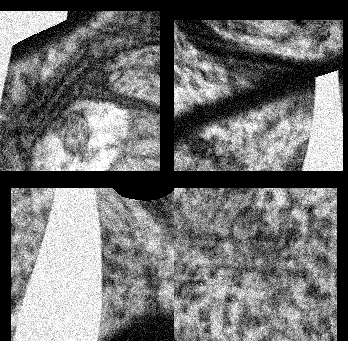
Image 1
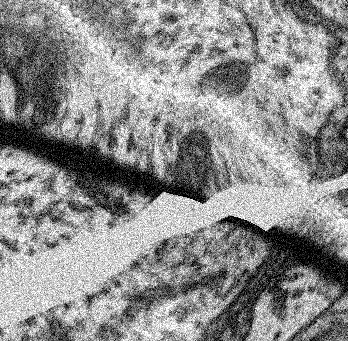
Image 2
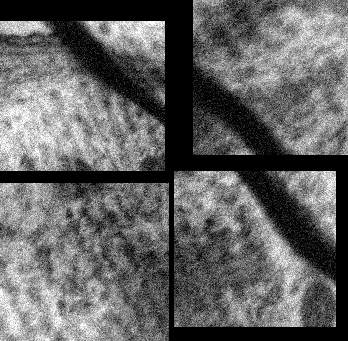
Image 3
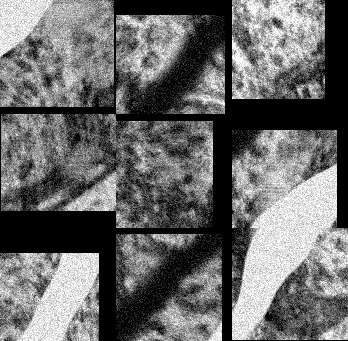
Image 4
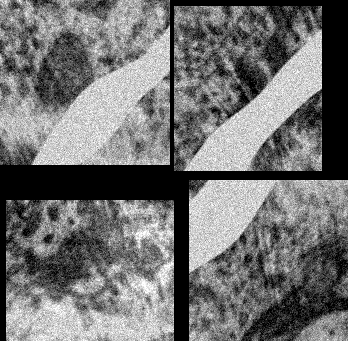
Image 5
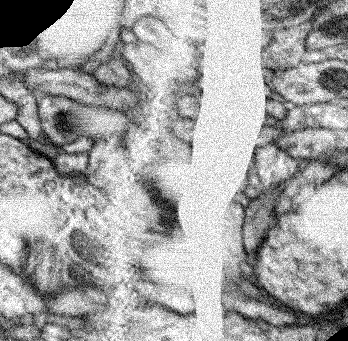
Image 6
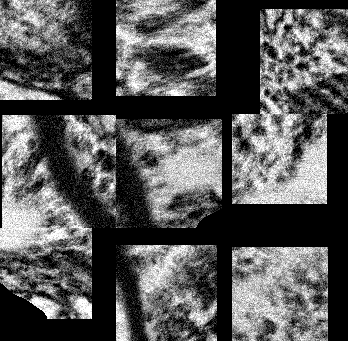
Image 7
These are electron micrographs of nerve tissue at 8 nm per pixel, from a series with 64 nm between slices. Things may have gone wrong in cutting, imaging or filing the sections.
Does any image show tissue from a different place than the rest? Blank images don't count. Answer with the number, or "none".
6

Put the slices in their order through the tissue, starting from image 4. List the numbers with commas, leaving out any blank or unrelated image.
4, 7, 5, 3, 2, 1

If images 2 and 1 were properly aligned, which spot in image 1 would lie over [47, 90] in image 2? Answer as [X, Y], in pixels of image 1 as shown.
[184, 278]

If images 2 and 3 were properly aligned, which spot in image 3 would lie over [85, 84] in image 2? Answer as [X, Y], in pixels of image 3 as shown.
[198, 274]

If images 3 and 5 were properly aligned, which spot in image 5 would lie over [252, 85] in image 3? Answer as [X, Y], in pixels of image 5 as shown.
[312, 140]

